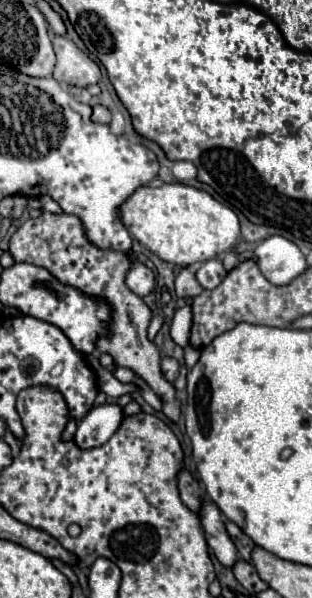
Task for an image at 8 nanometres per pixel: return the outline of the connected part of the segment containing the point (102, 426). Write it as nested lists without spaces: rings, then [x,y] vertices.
[[[103,404],[93,408],[77,426],[73,442],[79,448],[95,448],[105,444],[123,420],[123,410],[117,404]]]

